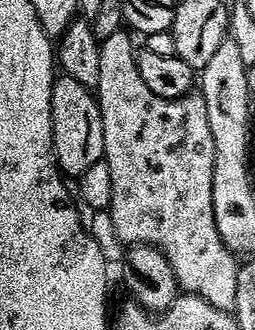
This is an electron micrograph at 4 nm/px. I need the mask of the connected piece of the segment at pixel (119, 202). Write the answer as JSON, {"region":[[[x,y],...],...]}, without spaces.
{"region":[[[122,29],[111,33],[111,37],[100,40],[99,49],[99,81],[95,88],[97,104],[103,117],[103,149],[105,158],[103,162],[107,169],[111,169],[111,201],[107,208],[109,223],[113,226],[113,231],[125,242],[125,245],[135,243],[146,243],[152,247],[157,247],[167,257],[171,269],[177,278],[177,286],[182,292],[198,295],[203,301],[215,305],[219,309],[227,312],[233,311],[235,305],[235,289],[237,288],[237,269],[239,259],[234,252],[229,250],[223,237],[219,237],[219,229],[215,223],[215,213],[213,212],[213,166],[215,165],[215,141],[211,141],[211,125],[207,121],[207,105],[199,93],[190,93],[178,99],[168,99],[159,97],[143,85],[143,77],[139,77],[137,68],[137,51],[133,47],[134,36],[128,30]]]}

